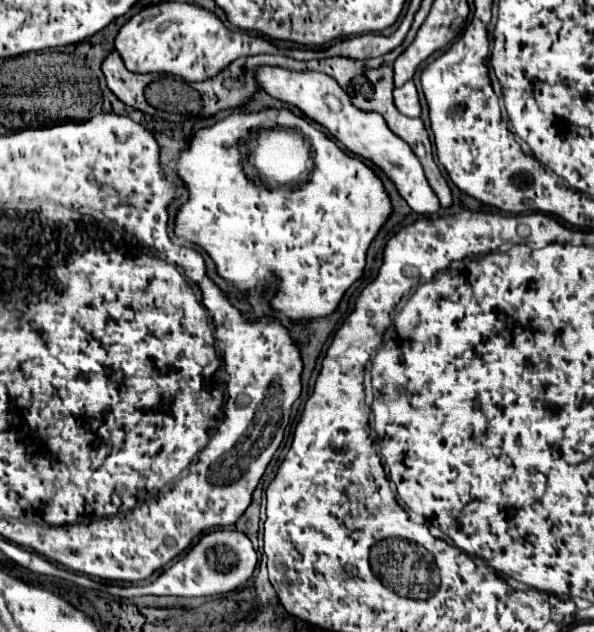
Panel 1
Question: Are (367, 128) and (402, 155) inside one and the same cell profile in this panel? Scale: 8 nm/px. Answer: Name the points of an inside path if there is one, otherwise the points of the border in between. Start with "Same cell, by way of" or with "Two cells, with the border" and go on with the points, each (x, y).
Same cell, by way of (384, 145)

